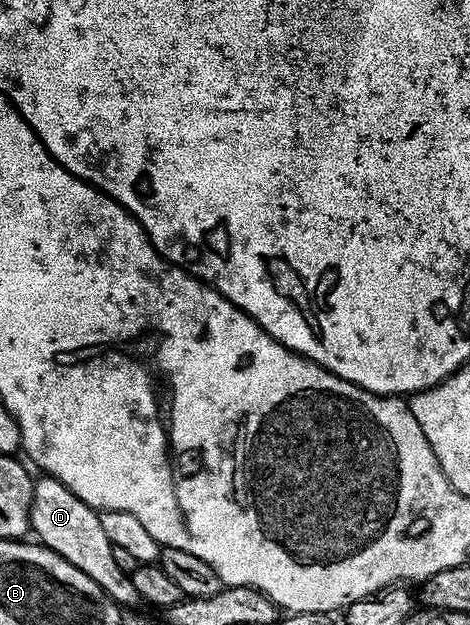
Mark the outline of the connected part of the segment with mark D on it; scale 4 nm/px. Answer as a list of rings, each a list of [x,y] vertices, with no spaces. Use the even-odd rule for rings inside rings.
[[[43,476],[36,481],[35,502],[31,505],[31,530],[42,545],[69,560],[69,564],[81,568],[81,572],[85,572],[85,576],[89,576],[111,595],[111,599],[119,603],[120,607],[140,605],[141,599],[137,588],[133,588],[130,574],[117,568],[117,560],[113,560],[111,541],[101,529],[99,514],[73,492],[69,492],[69,488],[61,484],[61,480]]]

